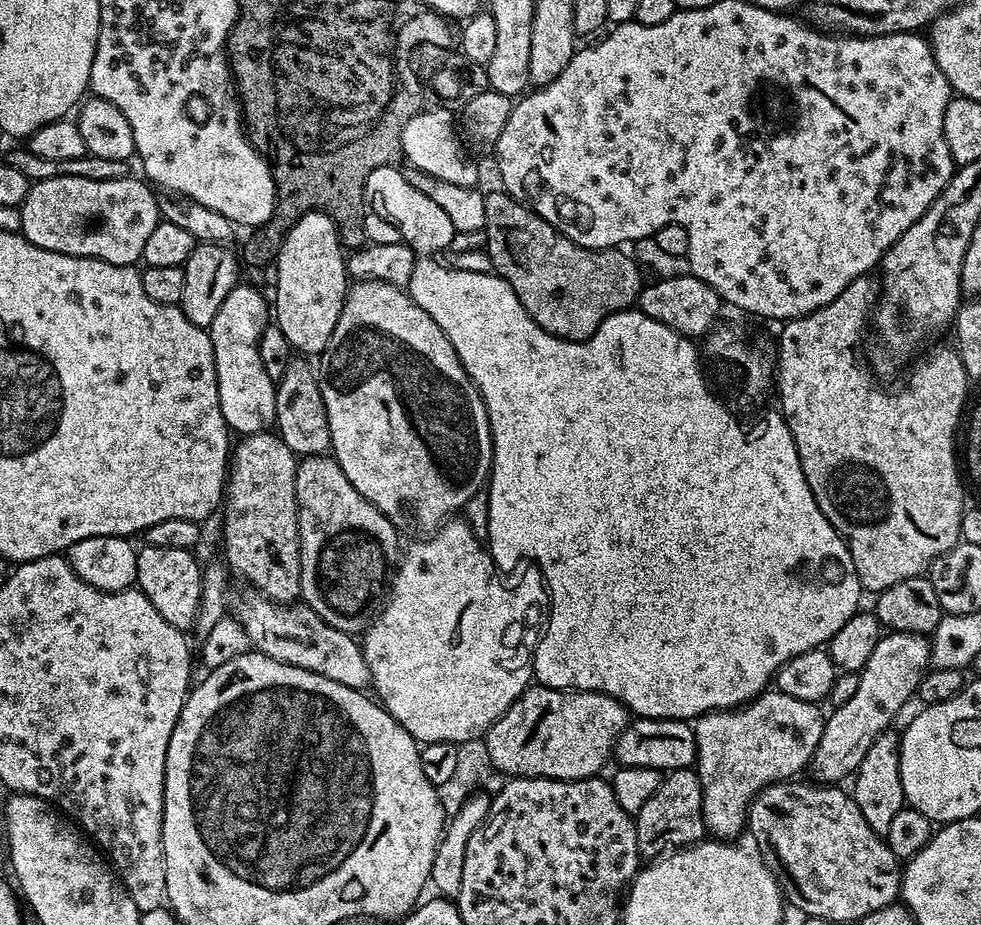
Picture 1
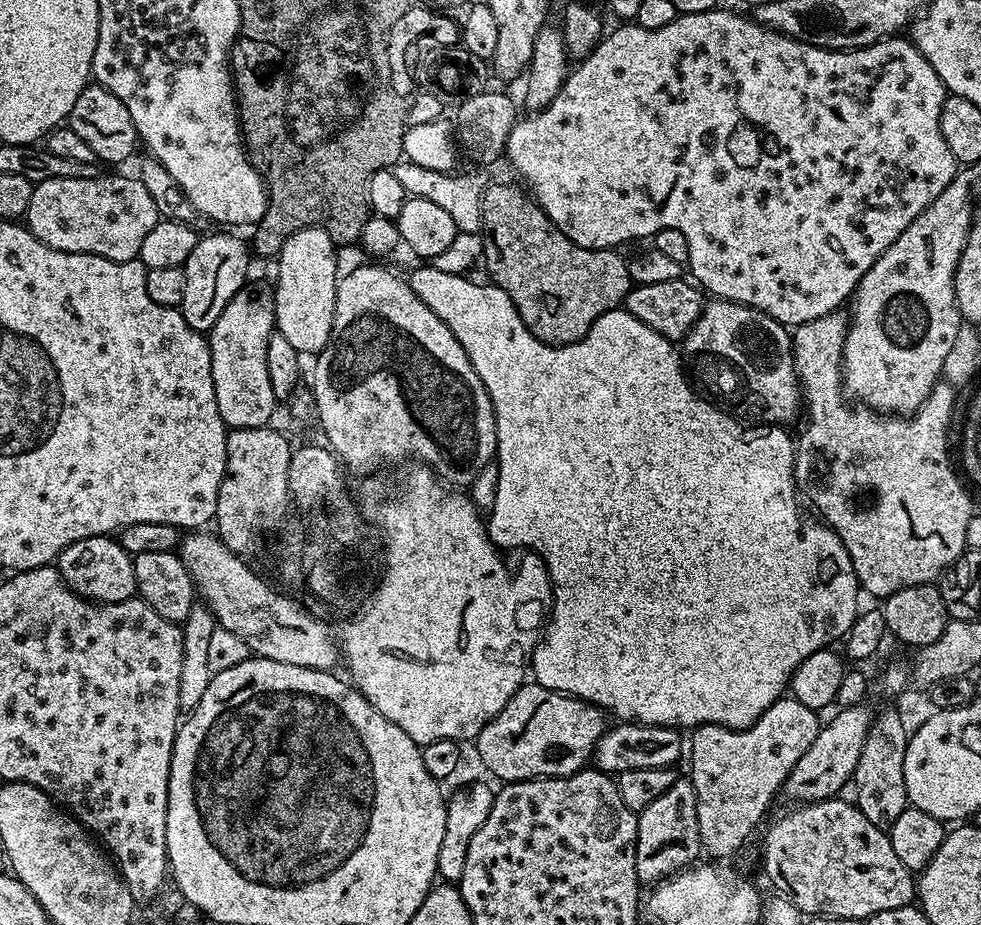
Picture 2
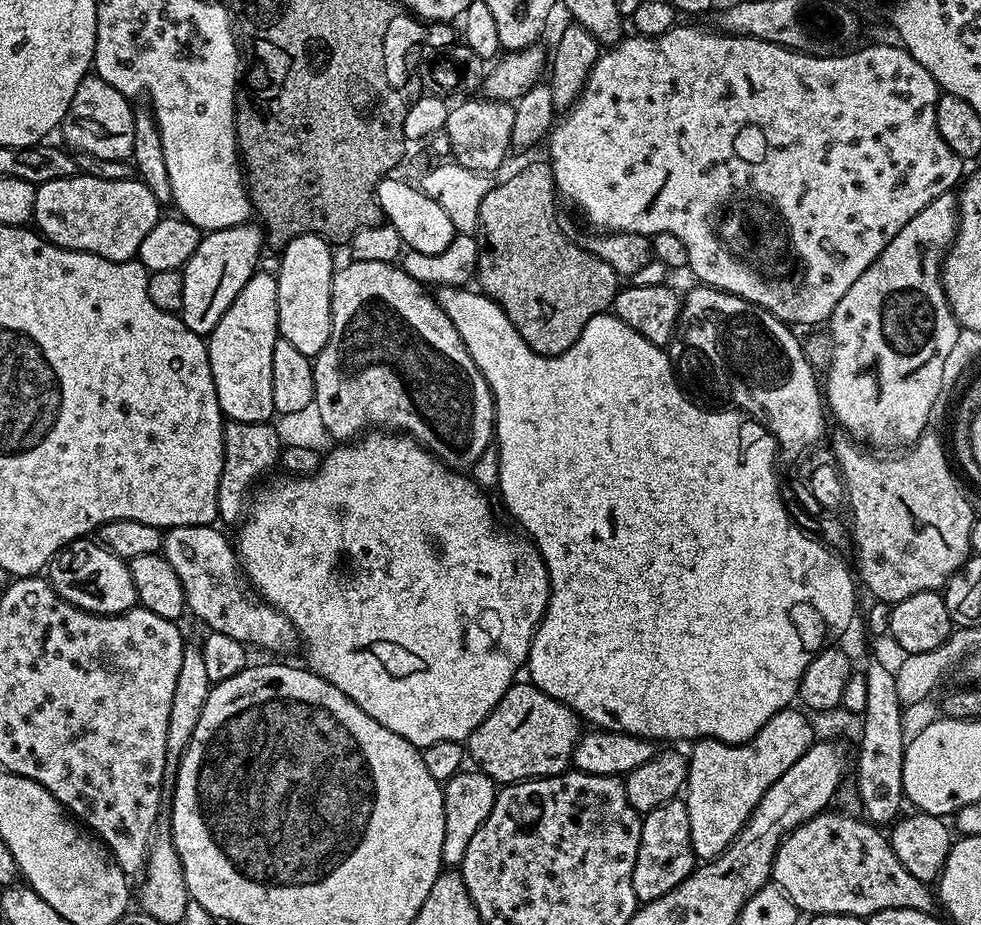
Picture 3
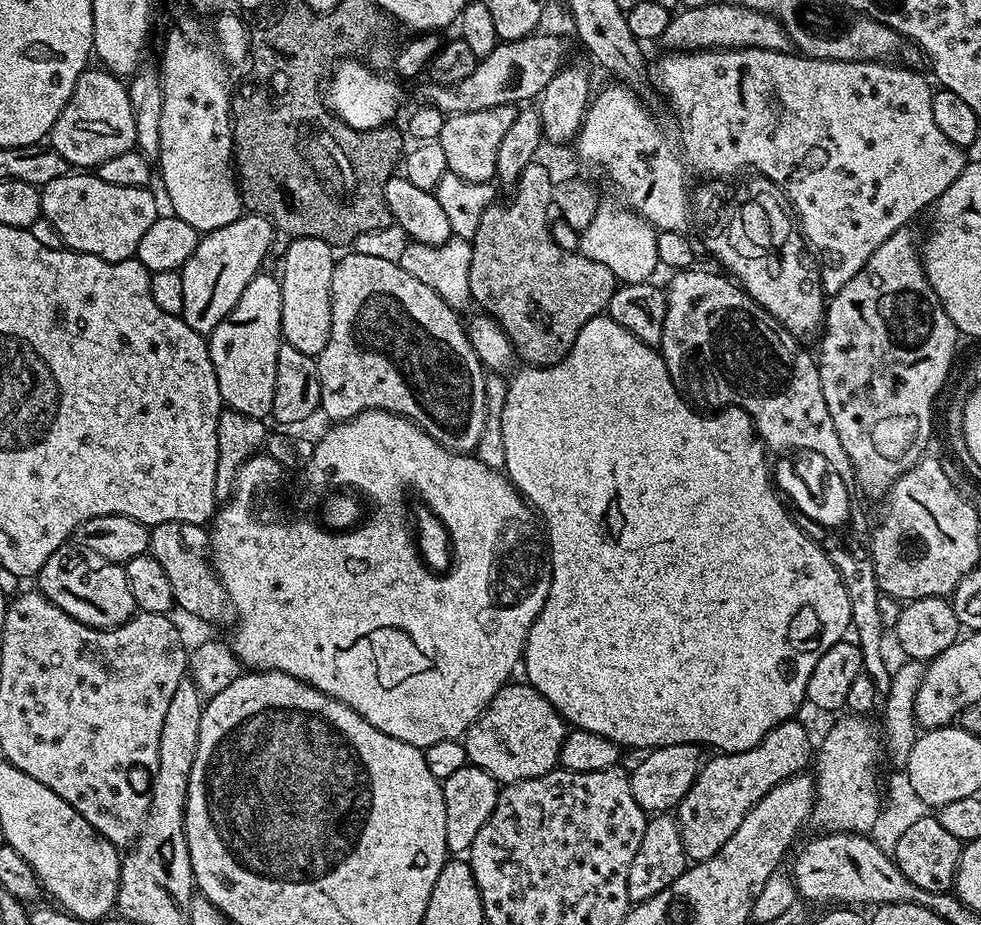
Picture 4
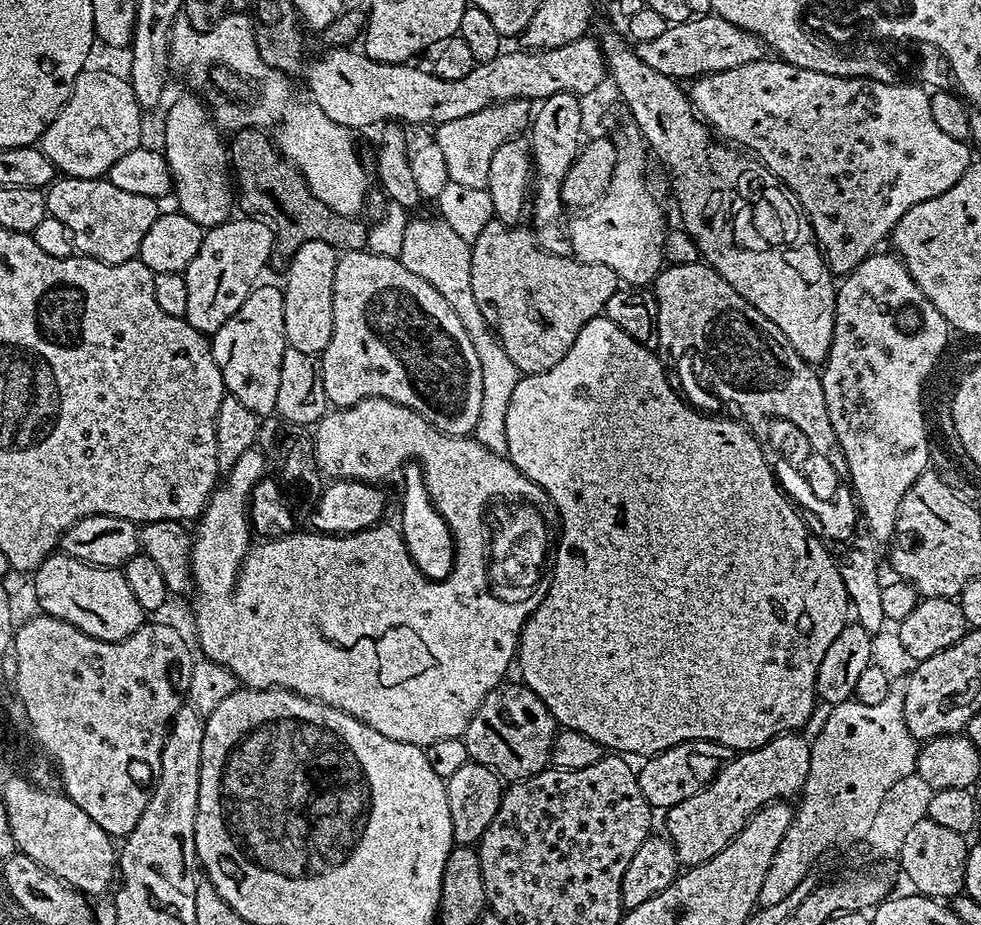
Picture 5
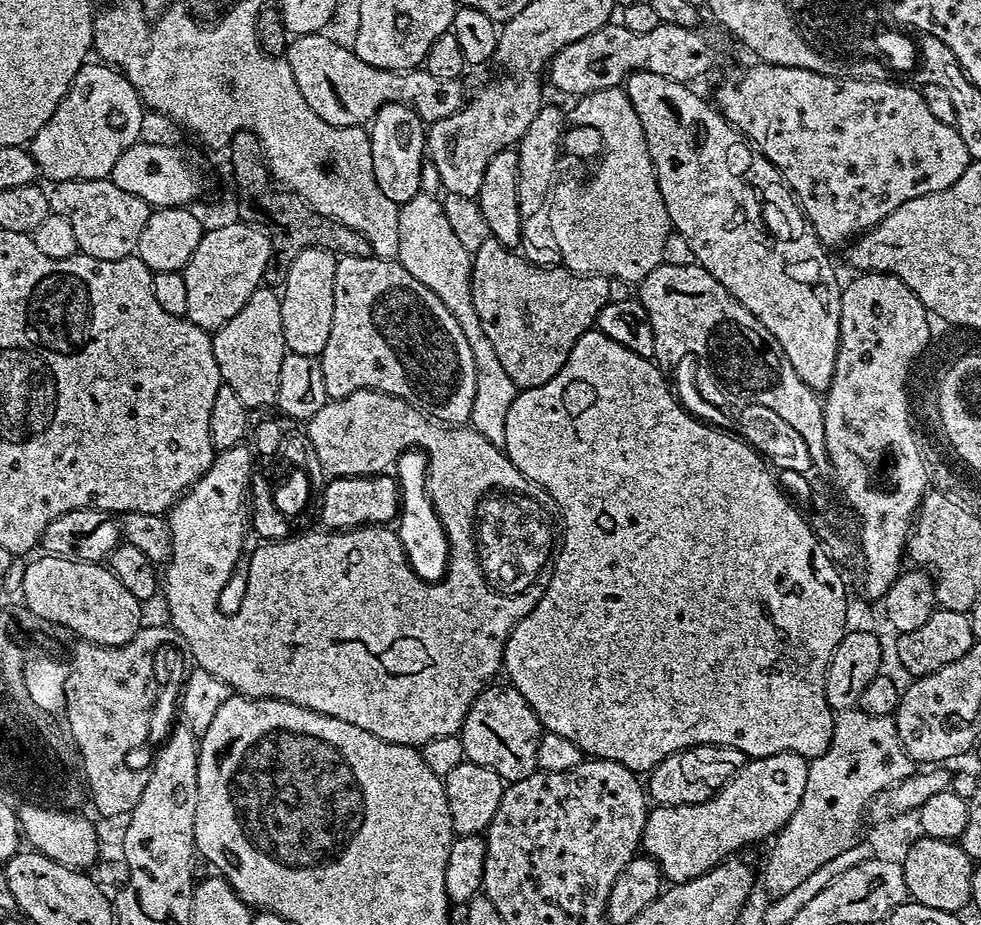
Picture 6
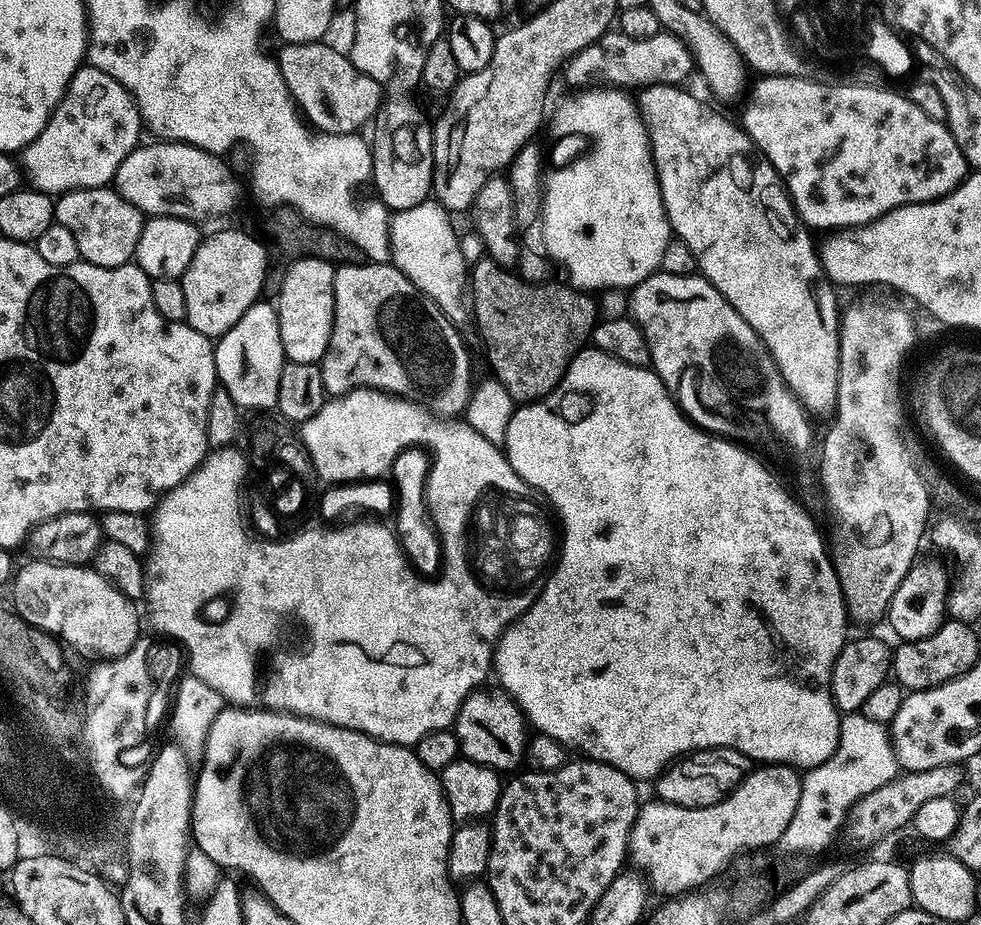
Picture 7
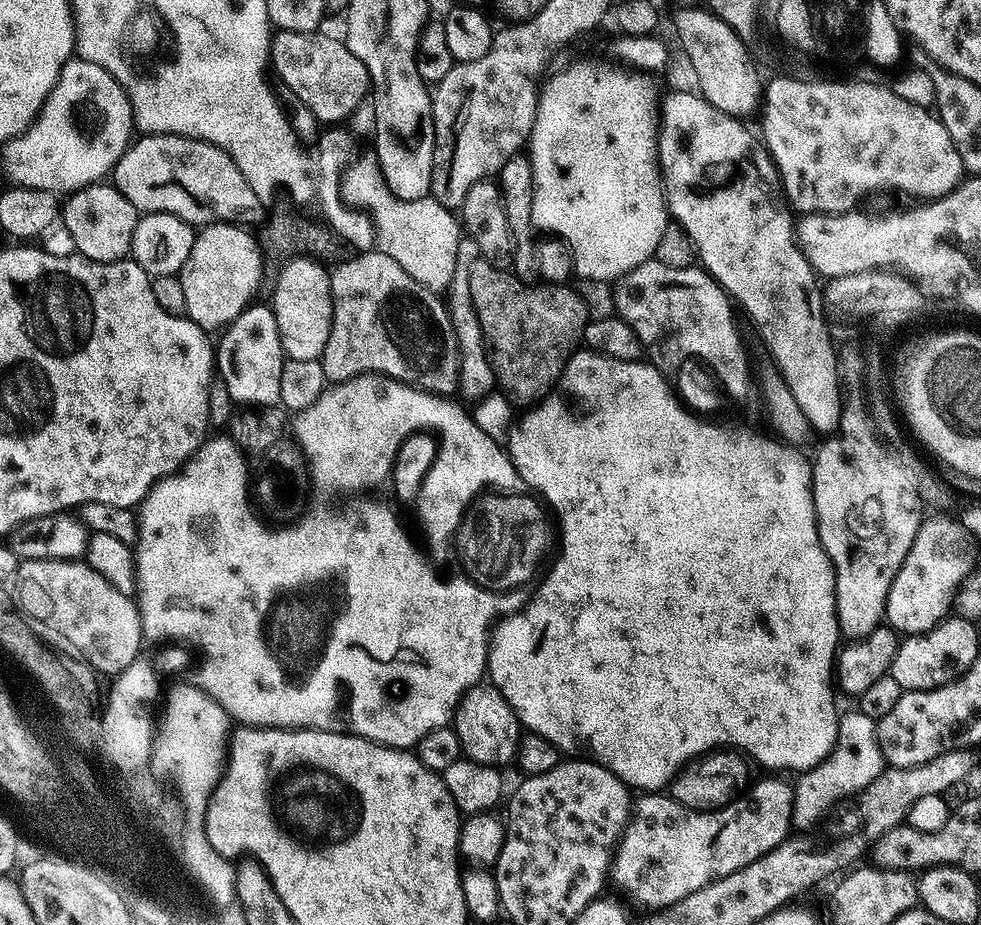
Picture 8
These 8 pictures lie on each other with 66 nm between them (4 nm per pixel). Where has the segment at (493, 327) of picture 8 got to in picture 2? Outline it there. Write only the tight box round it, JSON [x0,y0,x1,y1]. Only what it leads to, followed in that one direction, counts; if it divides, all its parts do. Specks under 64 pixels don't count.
[480,183,634,344]

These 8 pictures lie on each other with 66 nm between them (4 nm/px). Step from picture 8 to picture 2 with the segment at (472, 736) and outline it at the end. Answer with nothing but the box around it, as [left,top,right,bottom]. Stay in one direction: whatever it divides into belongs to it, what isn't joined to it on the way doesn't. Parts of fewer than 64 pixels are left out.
[474,682,606,782]

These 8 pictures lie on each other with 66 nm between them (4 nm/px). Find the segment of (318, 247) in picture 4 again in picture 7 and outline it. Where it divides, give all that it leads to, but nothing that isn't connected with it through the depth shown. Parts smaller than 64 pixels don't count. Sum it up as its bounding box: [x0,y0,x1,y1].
[274,256,336,364]

